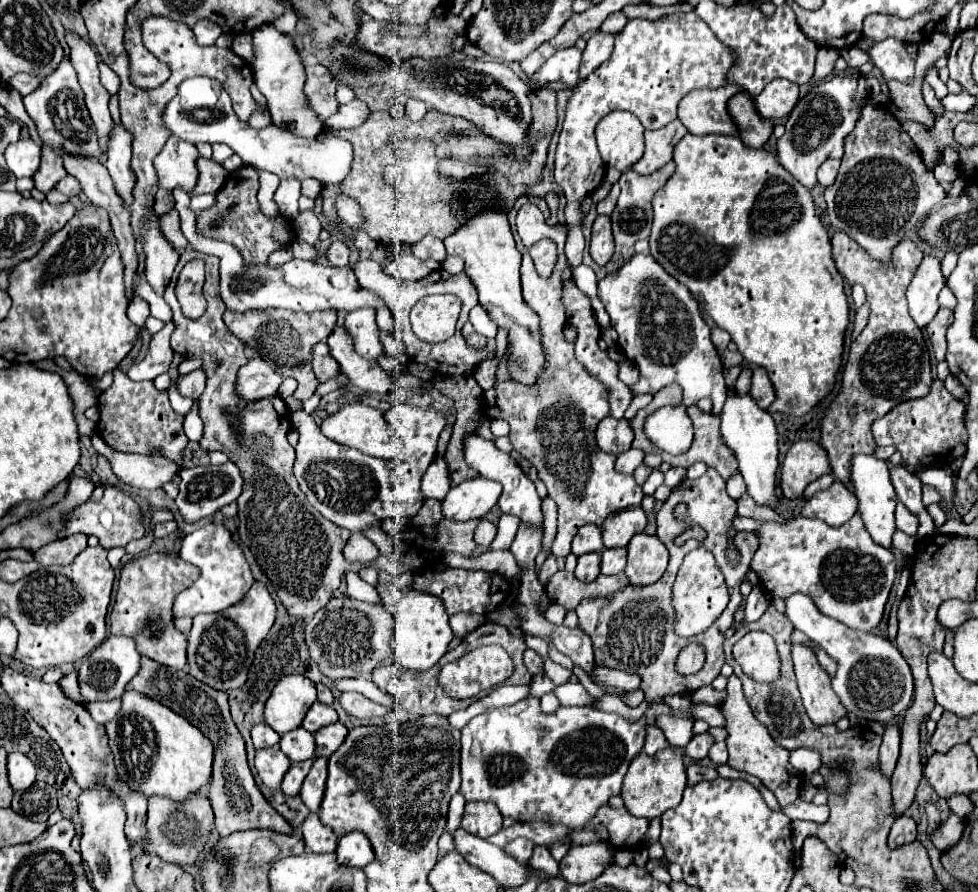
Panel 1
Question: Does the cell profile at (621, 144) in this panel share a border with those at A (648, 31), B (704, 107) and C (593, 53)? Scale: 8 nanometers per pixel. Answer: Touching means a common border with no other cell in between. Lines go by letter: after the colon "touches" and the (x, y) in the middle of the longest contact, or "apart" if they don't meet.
A: touches (601, 119)
B: apart
C: apart

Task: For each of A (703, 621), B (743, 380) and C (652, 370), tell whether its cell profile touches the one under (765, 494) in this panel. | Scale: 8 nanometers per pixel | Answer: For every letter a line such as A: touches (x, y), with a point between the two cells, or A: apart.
A: apart
B: touches (740, 392)
C: touches (724, 403)

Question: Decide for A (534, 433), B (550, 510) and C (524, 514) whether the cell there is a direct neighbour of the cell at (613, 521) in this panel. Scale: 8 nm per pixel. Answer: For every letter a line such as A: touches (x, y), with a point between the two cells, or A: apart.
A: touches (618, 511)
B: apart
C: apart

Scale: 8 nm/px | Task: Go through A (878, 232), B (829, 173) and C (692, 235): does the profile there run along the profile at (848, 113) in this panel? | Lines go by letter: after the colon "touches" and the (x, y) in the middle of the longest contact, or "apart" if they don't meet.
A: touches (852, 129)
B: touches (821, 163)
C: touches (790, 173)

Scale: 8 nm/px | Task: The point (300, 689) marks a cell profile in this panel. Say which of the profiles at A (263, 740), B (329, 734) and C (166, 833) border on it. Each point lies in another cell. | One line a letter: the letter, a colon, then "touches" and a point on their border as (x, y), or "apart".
A: touches (272, 728)
B: apart
C: apart

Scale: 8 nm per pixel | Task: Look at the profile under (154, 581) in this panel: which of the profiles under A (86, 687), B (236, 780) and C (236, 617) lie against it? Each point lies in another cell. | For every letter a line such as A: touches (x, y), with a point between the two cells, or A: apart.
A: touches (128, 638)
B: touches (161, 663)
C: touches (186, 651)

